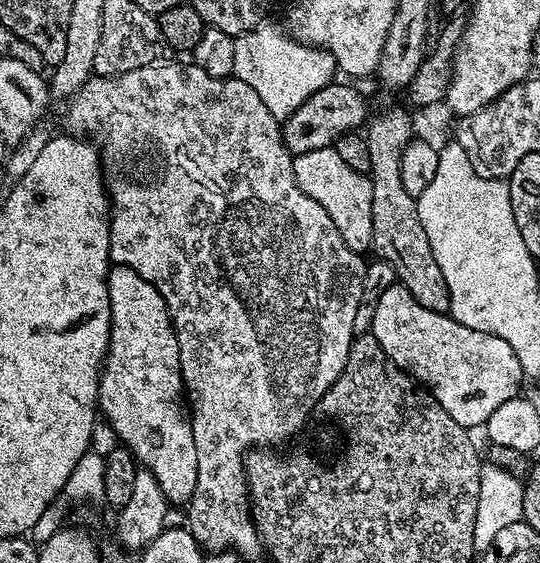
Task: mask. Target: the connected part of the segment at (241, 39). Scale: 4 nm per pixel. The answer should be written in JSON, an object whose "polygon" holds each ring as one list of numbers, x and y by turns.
{"polygon":[[264,22,252,32,243,32,234,37,233,76,245,82,254,90,261,102,265,102,269,114,280,122,287,120,305,98,317,94,337,76,337,65,331,53,324,48,312,48,287,35,282,27,274,28,271,22]]}

